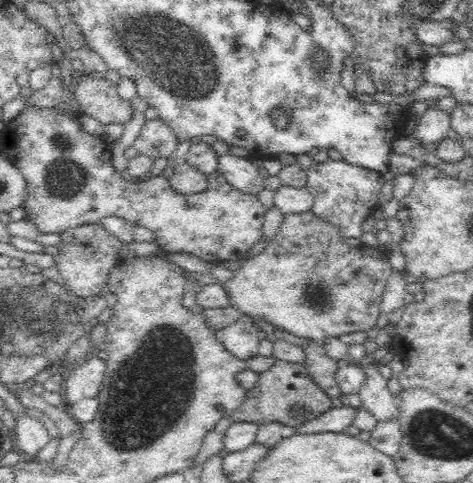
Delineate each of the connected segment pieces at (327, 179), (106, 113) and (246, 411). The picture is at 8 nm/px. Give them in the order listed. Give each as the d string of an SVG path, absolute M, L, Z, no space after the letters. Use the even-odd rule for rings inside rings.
M329 160L312 164L307 171L307 192L313 197L311 213L322 218L339 229L344 239L360 239L363 235L364 221L371 215L377 215L378 195L386 182L382 174L354 166L351 162Z
M81 73L75 75L73 92L75 93L75 102L79 104L81 110L86 115L92 116L102 122L102 124L126 124L133 112L130 101L122 100L120 95L117 93L117 87L109 83L104 78L97 79L96 77L88 74Z
M276 360L274 366L258 374L255 387L246 391L242 406L230 418L234 422L249 422L257 425L282 422L296 428L312 418L318 418L333 407L331 398L314 383L304 365Z

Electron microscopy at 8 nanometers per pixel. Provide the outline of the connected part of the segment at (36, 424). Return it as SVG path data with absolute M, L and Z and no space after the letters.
M26 413L16 416L15 420L15 449L20 450L28 458L38 458L38 451L51 440L44 424L40 420L26 415Z

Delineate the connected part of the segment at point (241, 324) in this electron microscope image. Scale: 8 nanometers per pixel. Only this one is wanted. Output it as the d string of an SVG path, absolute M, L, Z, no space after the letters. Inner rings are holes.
M242 315L234 325L216 332L216 339L236 358L248 360L258 355L259 330L253 324L254 318Z

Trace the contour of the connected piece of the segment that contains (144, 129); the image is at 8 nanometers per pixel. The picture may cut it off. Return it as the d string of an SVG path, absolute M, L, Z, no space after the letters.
M160 119L146 121L141 127L139 136L133 142L139 155L156 158L168 158L180 140L172 132L172 129Z

